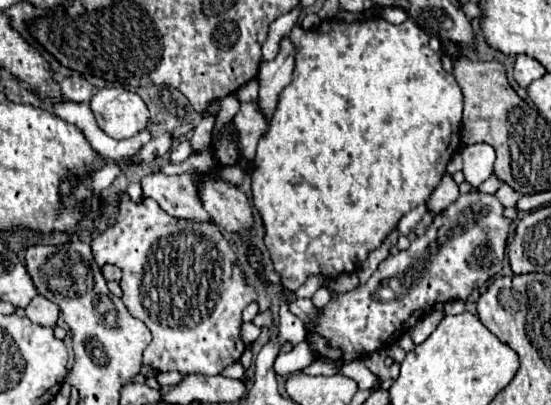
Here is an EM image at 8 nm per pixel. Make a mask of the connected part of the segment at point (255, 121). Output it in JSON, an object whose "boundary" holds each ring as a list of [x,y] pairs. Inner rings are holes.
{"boundary":[[[248,102],[240,106],[240,112],[234,116],[232,124],[236,130],[240,150],[244,152],[248,162],[252,162],[256,154],[256,144],[268,128],[268,120],[256,110],[256,102]]]}

